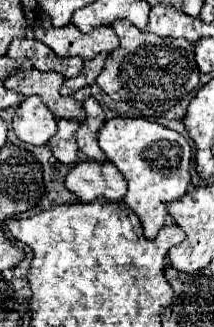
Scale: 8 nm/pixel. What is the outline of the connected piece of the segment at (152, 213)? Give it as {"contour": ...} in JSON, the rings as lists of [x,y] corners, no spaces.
{"contour":[[[111,118],[99,130],[99,146],[107,154],[107,160],[113,162],[123,172],[123,176],[127,178],[129,190],[125,194],[125,204],[139,216],[145,236],[149,240],[155,240],[159,230],[165,226],[167,204],[171,200],[179,200],[183,194],[187,194],[191,190],[191,176],[189,176],[191,146],[189,146],[187,138],[183,138],[175,130],[169,130],[161,124],[145,120],[145,118]]]}

